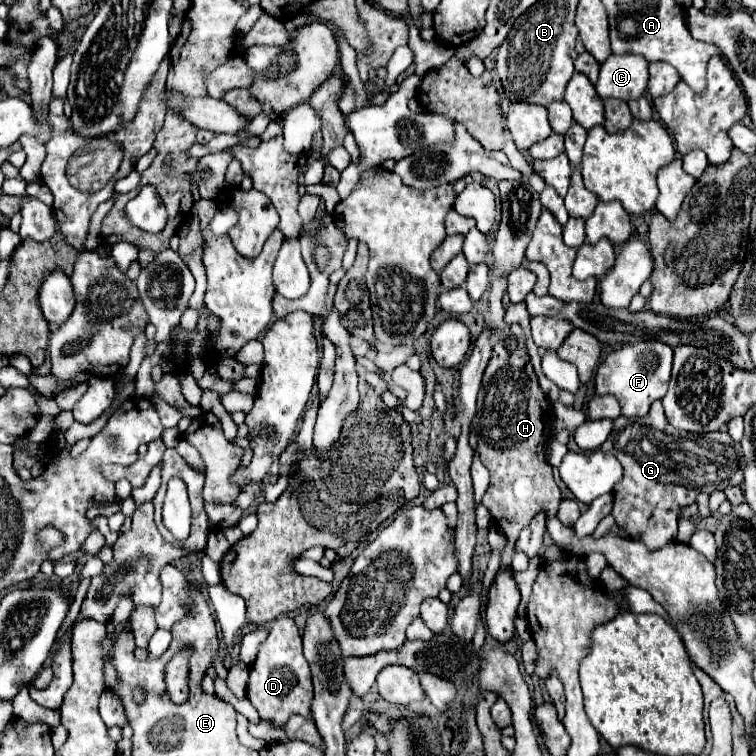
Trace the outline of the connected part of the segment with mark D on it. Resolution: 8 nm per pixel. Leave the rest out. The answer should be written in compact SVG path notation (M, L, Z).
M279 616L271 628L267 640L261 644L257 652L257 660L249 668L249 684L247 698L257 708L261 720L273 720L277 726L283 726L289 714L307 716L311 706L311 672L309 664L303 656L301 634L289 616Z

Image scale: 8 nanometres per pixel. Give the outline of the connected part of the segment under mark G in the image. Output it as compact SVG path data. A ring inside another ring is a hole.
M659 400L653 402L645 418L619 416L613 432L603 442L603 450L617 456L625 470L623 480L613 490L615 506L611 514L617 526L651 550L675 540L681 509L694 503L700 492L711 494L713 490L725 490L743 482L739 442L733 442L727 432L679 432L667 422Z

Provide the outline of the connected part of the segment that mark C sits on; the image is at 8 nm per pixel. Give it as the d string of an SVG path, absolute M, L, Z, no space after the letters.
M611 54L601 64L597 92L601 98L635 100L643 96L649 80L649 62L635 54Z

